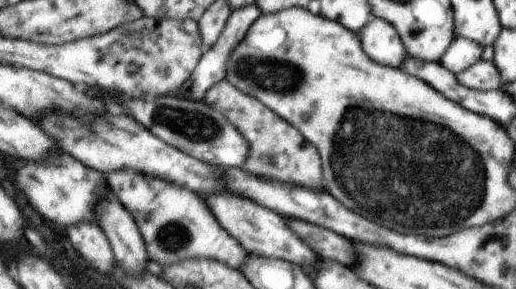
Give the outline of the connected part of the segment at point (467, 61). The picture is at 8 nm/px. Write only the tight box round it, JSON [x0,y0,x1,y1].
[438,37,482,74]

